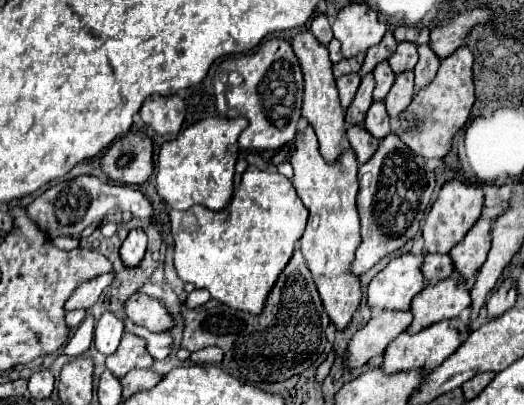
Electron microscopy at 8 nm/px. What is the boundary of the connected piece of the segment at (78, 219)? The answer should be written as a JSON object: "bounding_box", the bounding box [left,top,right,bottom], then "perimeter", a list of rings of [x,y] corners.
{"bounding_box":[28,176,152,238],"perimeter":[[[78,176],[74,180],[60,182],[46,192],[42,192],[30,206],[28,216],[40,226],[42,232],[48,234],[48,238],[56,236],[72,236],[72,238],[86,238],[90,236],[104,218],[116,214],[116,212],[132,212],[134,218],[150,220],[152,218],[152,204],[146,200],[146,196],[130,186],[110,186],[100,182],[96,176]]]}

